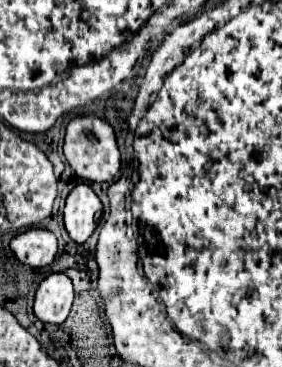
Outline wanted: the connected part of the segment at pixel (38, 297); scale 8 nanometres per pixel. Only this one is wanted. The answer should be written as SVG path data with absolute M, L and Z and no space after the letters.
M51 273L41 281L35 293L33 311L39 321L61 325L71 311L71 303L73 303L71 279L63 273Z

